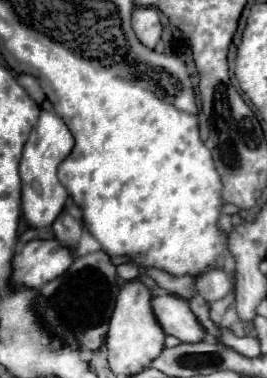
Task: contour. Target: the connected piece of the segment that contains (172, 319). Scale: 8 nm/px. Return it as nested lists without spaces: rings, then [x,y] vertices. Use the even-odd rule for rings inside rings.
[[[165,294],[153,298],[151,306],[155,308],[155,316],[165,334],[171,334],[181,342],[191,342],[191,344],[207,340],[207,332],[191,312],[187,300],[173,294]]]

